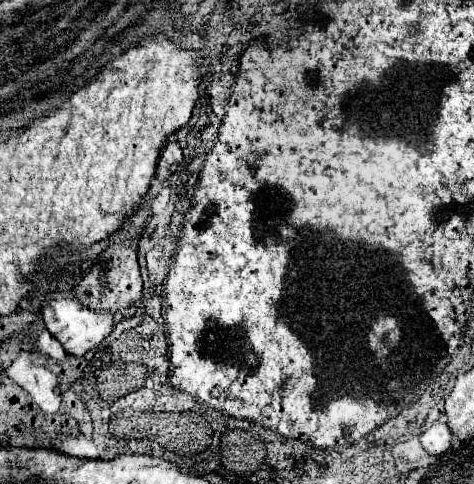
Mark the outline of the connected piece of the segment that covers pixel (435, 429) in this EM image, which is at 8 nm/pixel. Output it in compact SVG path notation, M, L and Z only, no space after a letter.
M435 420L425 432L421 432L419 440L427 452L441 456L451 446L451 430L443 420Z

